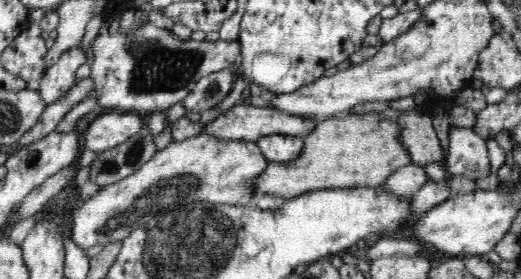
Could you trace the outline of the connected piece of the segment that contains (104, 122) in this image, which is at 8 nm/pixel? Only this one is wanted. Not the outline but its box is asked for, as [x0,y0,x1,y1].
[82,113,146,152]

